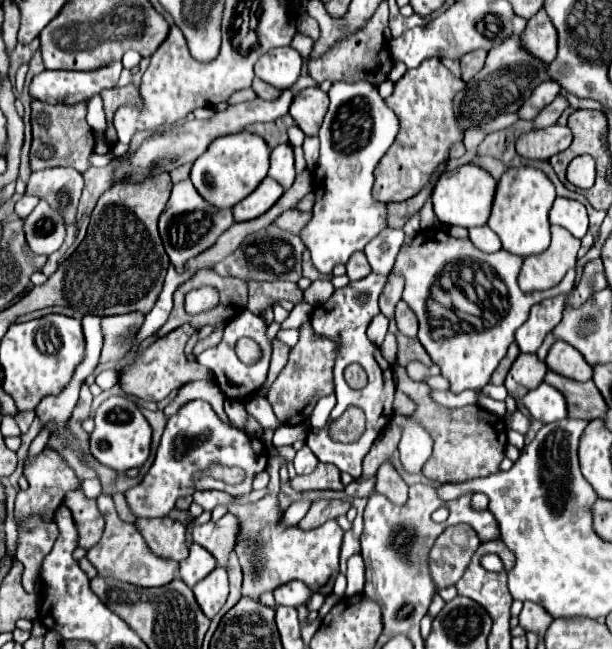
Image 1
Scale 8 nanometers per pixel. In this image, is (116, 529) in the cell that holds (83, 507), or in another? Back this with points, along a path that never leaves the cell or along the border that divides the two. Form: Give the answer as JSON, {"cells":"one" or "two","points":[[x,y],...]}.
{"cells":"two","points":[[88,550],[98,544],[105,526],[102,513],[97,507],[97,499]]}

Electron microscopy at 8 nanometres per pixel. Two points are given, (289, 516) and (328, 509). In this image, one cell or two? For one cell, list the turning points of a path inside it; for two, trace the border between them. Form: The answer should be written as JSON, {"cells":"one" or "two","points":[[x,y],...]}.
{"cells":"two","points":[[298,525],[300,523],[300,520],[308,513],[308,510],[311,508],[311,505],[313,504],[313,501]]}

